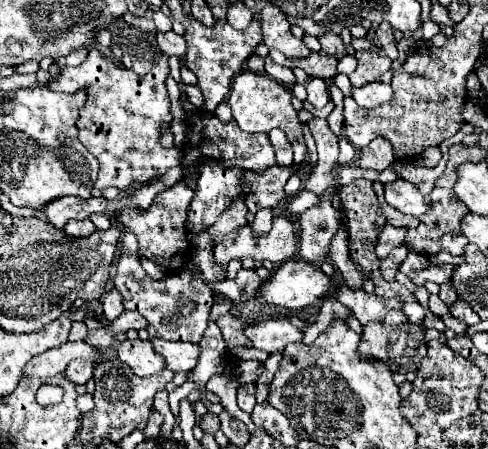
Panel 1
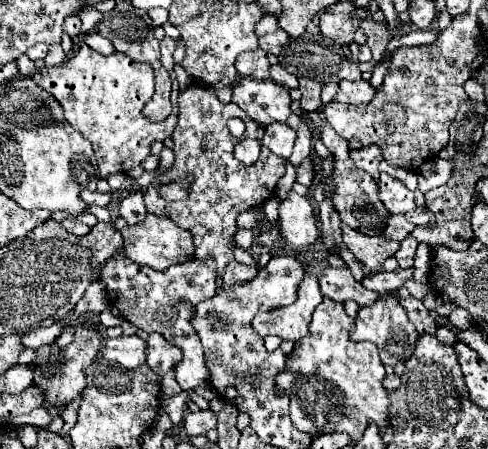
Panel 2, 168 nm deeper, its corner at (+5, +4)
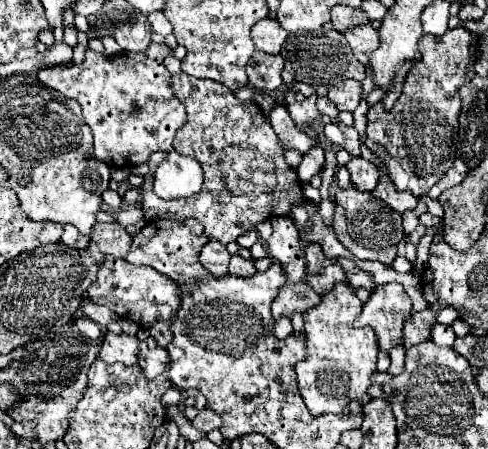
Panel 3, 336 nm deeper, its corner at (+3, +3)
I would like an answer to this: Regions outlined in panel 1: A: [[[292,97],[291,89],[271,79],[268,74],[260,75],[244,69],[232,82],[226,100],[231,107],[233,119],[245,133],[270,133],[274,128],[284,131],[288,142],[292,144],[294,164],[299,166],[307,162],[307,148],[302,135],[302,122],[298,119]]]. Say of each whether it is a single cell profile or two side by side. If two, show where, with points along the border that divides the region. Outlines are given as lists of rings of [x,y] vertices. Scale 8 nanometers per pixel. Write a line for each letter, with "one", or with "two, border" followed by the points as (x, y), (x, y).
A: one

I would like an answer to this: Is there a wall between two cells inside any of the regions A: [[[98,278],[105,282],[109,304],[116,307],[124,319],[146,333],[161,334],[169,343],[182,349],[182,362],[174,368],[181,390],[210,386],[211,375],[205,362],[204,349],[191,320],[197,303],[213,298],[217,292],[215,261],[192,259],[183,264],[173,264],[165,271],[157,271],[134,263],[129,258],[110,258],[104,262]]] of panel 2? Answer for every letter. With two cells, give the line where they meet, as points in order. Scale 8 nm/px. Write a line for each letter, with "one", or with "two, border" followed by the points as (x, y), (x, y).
A: one

